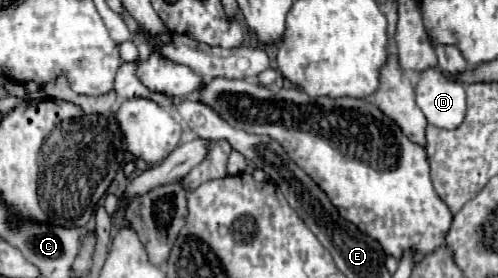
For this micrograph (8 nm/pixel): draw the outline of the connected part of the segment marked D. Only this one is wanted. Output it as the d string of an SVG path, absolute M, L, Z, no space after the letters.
M425 68L419 74L415 86L417 106L425 114L427 122L453 130L463 122L465 114L465 90L463 84L445 74L441 68Z

